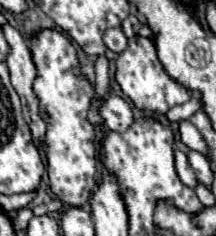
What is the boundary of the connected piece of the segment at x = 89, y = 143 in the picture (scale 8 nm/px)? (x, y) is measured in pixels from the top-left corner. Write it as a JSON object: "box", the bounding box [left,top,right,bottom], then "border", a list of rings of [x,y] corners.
{"box":[30,28,97,206],"border":[[[48,28],[38,30],[30,40],[30,52],[38,72],[32,88],[36,98],[40,100],[40,116],[46,122],[44,154],[50,190],[62,200],[64,206],[84,206],[97,185],[96,132],[86,118],[94,90],[84,80],[76,48],[62,32]]]}

